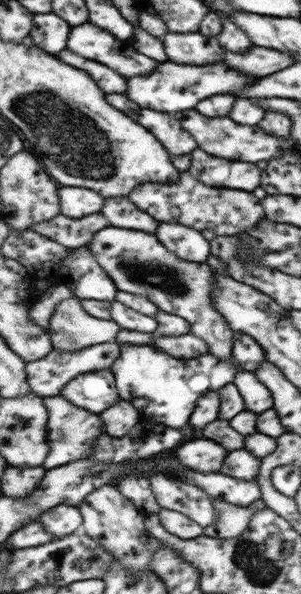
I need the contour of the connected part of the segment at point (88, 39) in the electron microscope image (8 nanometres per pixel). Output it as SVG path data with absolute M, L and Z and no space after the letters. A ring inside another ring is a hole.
M84 23L70 31L68 49L86 59L111 67L122 77L146 75L160 65L160 61L138 53L132 41L118 41L113 35L108 35L108 31L98 29L90 23Z

